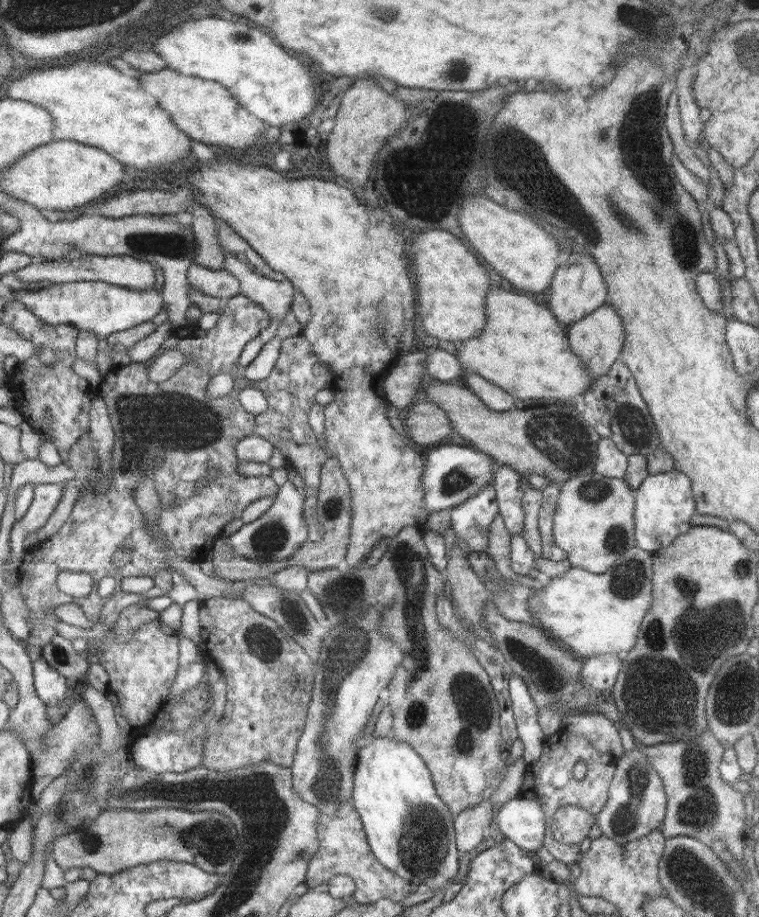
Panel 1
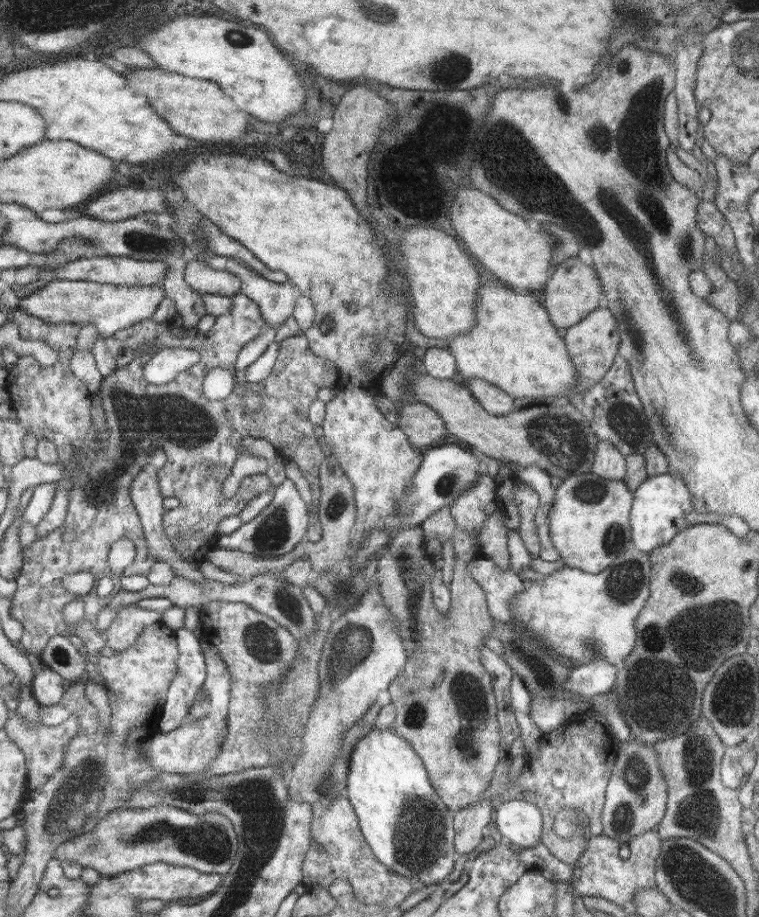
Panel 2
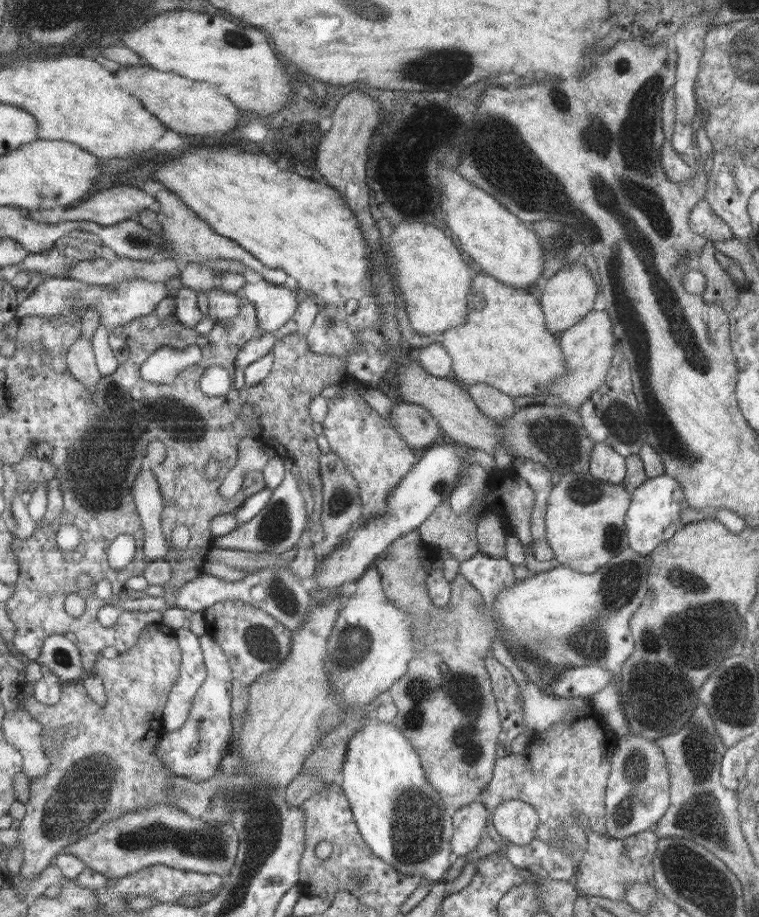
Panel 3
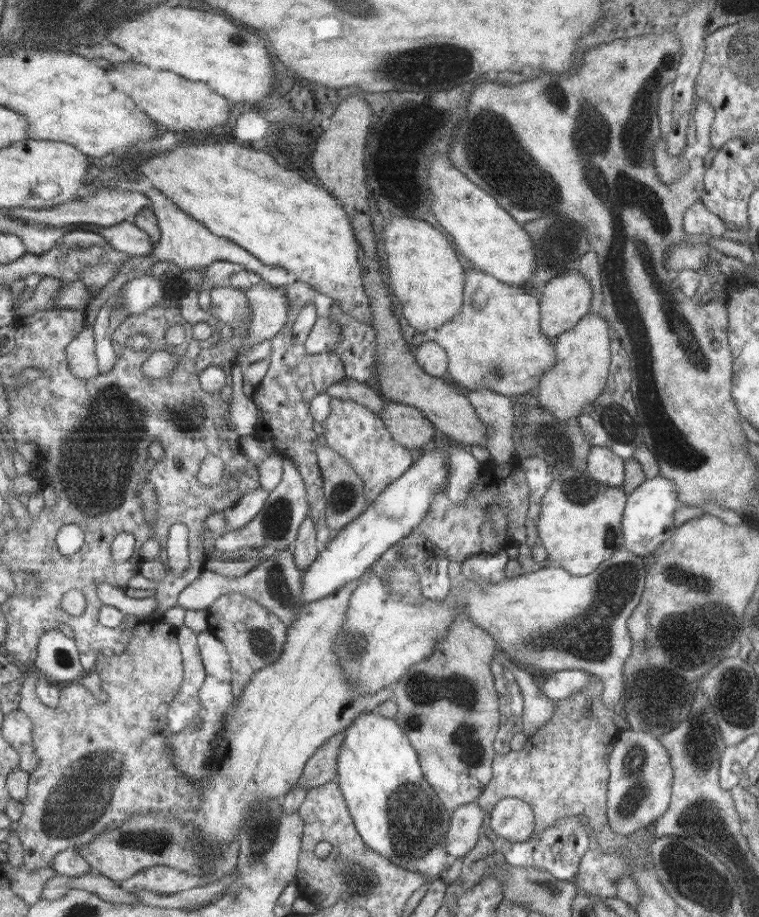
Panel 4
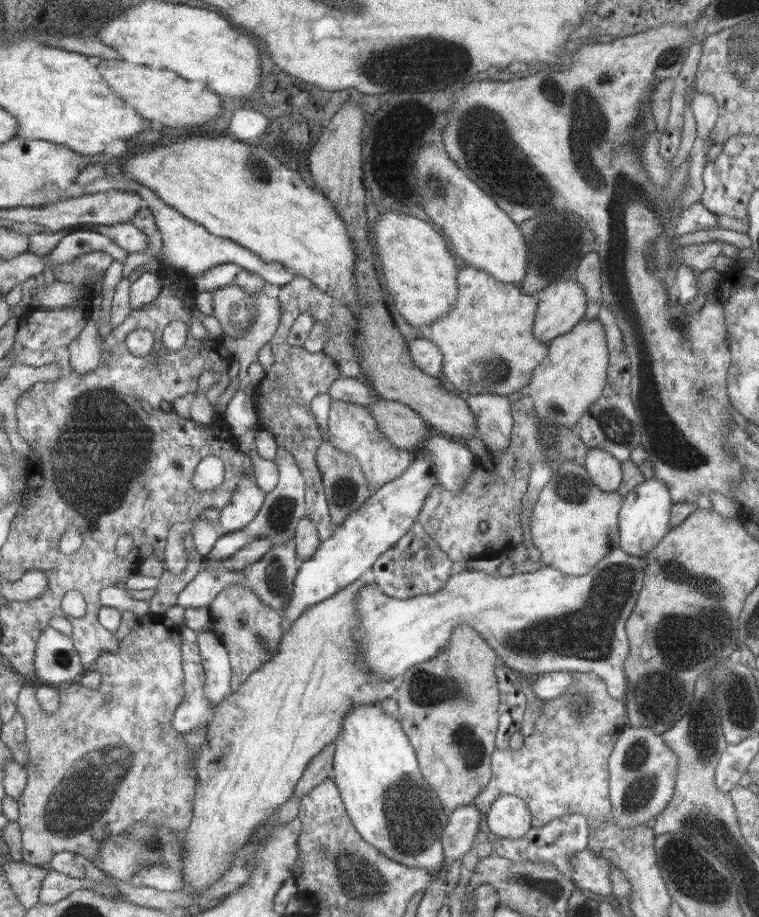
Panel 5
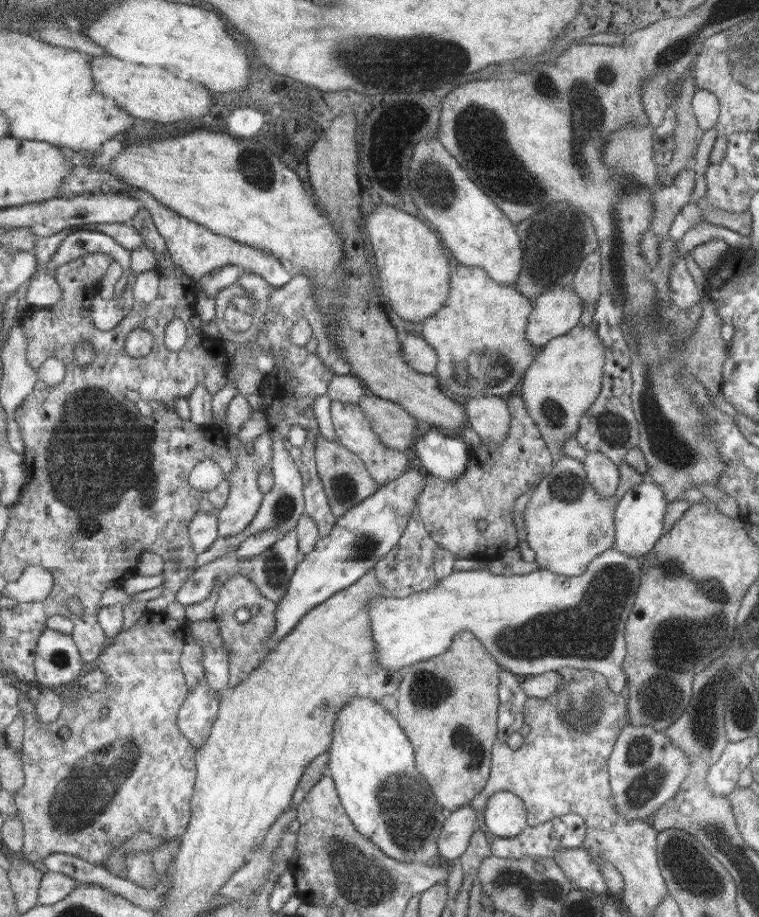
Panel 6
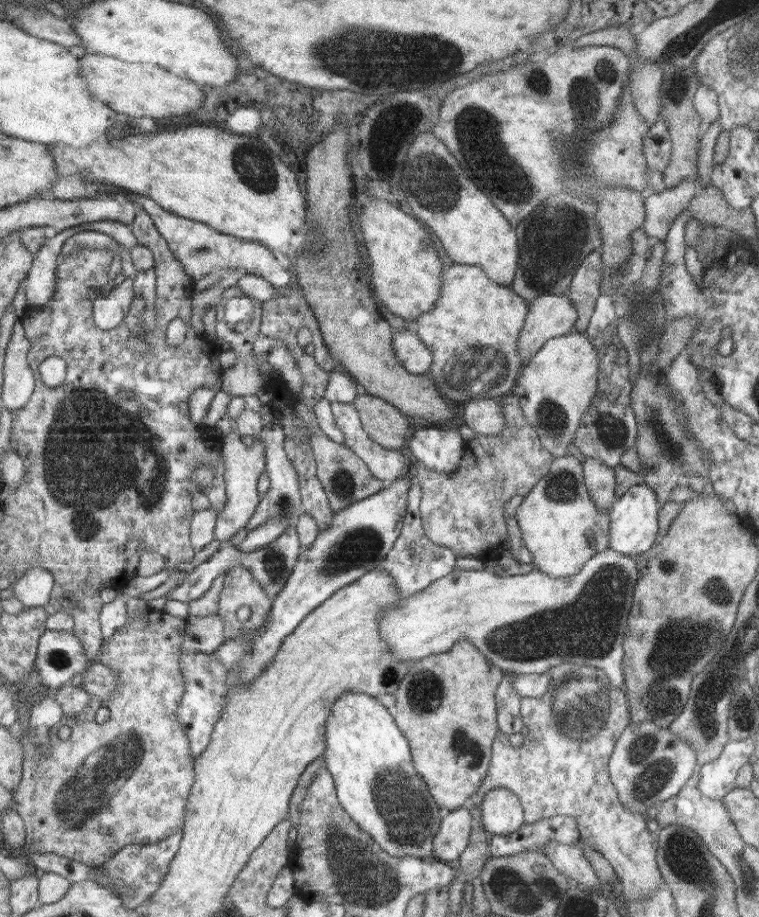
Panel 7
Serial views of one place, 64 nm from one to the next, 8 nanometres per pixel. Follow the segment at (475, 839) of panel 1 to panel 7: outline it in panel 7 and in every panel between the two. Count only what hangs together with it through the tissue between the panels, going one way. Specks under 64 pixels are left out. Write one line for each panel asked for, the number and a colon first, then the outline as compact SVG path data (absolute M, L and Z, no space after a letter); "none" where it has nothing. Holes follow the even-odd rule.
2: M483 798L455 812L451 822L455 828L455 850L459 856L469 854L481 842L483 834L493 824L493 810L495 806L489 802L489 798Z
3: M479 800L453 812L451 850L455 852L455 856L465 856L467 852L475 850L481 840L481 834L485 832L489 814L491 810L485 808L485 804L481 804Z
4: M477 802L463 804L451 810L445 848L453 858L459 858L459 856L463 858L477 844L479 828L483 826L485 814L487 812Z
5: M473 804L449 810L449 822L441 832L441 842L447 858L461 860L463 854L471 848L475 834L479 832L481 814L483 812Z
6: M471 804L461 806L455 812L449 812L447 820L443 822L441 836L437 840L439 854L443 856L443 860L445 862L457 860L469 846L471 834L475 830L479 830L477 828L477 812Z
7: M459 808L453 812L443 812L441 826L433 838L433 856L435 860L457 864L459 854L465 850L469 842L469 832L481 828L481 822L473 820L467 808Z

